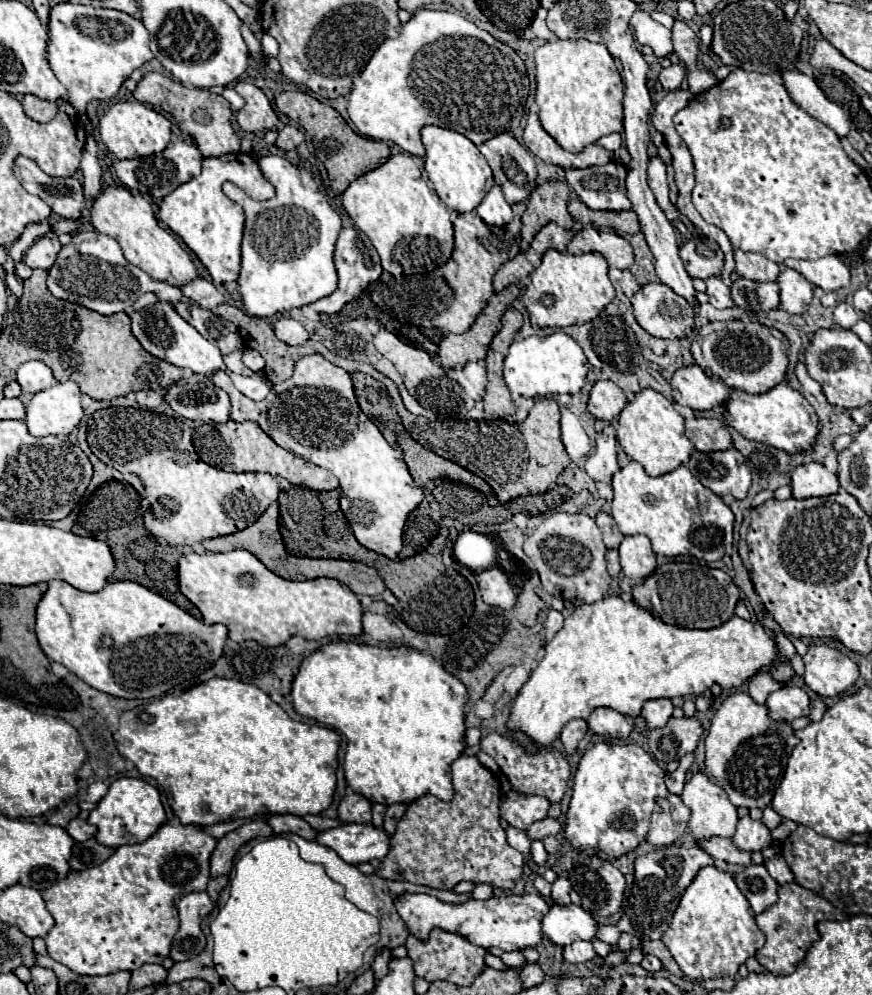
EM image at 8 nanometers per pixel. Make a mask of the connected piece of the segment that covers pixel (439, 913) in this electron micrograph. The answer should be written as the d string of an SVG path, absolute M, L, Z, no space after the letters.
M404 892L394 900L394 906L400 918L406 922L406 928L418 940L428 940L428 934L434 928L454 932L464 936L468 942L474 942L482 948L498 946L502 950L522 950L534 948L542 940L540 922L548 912L550 904L540 894L524 896L492 896L488 900L466 900L462 904L448 904L428 894L410 894Z

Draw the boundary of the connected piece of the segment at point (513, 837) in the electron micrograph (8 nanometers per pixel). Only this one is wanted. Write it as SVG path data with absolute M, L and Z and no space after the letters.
M510 826L510 828L506 830L506 834L508 834L508 844L510 844L512 848L516 848L516 850L522 852L522 854L528 854L528 852L530 852L530 838L526 836L524 830Z

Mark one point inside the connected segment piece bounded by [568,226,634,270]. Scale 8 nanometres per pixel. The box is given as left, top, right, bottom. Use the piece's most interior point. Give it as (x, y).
(618, 253)

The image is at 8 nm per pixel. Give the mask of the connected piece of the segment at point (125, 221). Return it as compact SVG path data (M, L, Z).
M122 186L104 188L102 194L92 202L90 224L98 232L112 236L120 244L126 260L150 274L154 280L170 282L172 286L186 286L186 282L198 278L198 268L194 266L190 254L168 230L158 224L150 202L146 202L140 194L134 194Z

